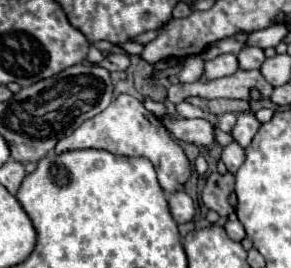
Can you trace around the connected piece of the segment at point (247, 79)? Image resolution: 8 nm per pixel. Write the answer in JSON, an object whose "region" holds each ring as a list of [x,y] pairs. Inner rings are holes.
{"region":[[[238,69],[236,73],[228,77],[220,77],[214,81],[194,81],[194,83],[176,83],[168,89],[168,101],[182,101],[186,97],[204,97],[204,99],[218,99],[218,97],[228,97],[228,99],[250,99],[250,89],[260,89],[264,99],[270,97],[272,85],[268,85],[262,77],[260,71],[242,71]]]}

